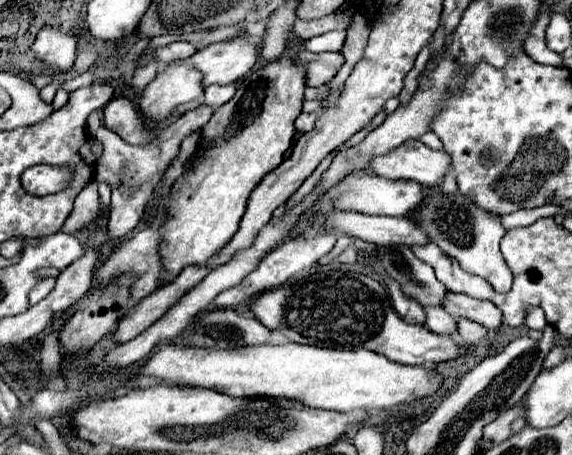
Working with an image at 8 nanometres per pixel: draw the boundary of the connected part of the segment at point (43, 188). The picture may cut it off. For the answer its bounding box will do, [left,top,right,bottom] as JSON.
[22,164,74,196]

